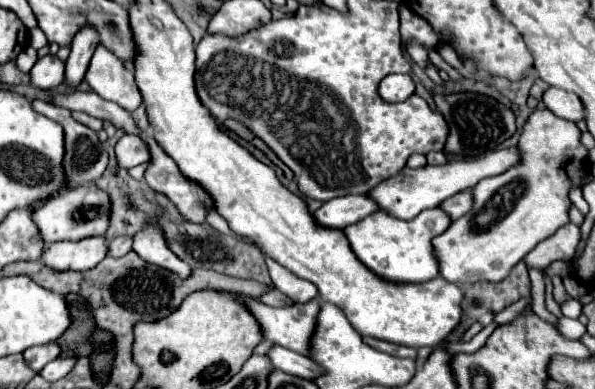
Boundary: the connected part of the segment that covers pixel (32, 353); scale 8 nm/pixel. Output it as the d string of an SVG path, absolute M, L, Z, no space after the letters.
M50 342L46 346L32 346L32 348L24 350L24 360L26 360L26 364L34 372L40 372L48 362L52 362L54 358L58 358L58 354L60 354L58 344Z

